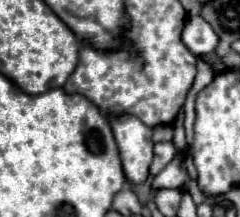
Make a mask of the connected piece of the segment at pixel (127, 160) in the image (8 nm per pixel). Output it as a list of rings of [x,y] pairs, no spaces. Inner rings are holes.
[[[126,116],[126,120],[108,120],[108,122],[120,148],[126,178],[134,184],[142,184],[148,176],[148,166],[154,156],[152,128],[146,128],[146,124],[134,120],[134,116]]]

